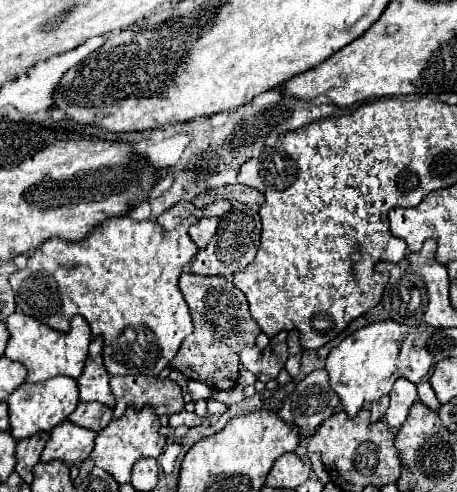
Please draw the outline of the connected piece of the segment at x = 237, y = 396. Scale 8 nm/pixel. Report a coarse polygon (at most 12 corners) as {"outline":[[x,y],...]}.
{"outline":[[235,385],[227,391],[213,391],[213,399],[235,405],[245,399],[243,387]]}

